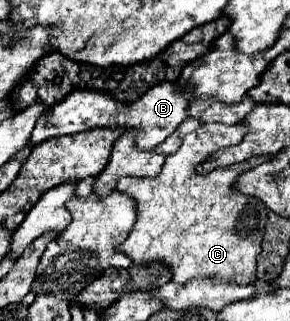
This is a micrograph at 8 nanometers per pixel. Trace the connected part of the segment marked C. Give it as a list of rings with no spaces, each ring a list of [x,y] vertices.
[[[203,123],[183,139],[183,145],[173,155],[165,159],[159,175],[119,179],[115,189],[127,193],[137,203],[135,227],[125,243],[119,245],[119,251],[129,255],[135,263],[165,263],[173,273],[173,281],[179,285],[191,277],[235,279],[237,283],[255,281],[255,263],[261,251],[269,209],[261,199],[241,193],[235,183],[239,175],[273,159],[273,155],[251,157],[211,173],[197,171],[197,165],[217,149],[241,143],[245,133],[245,123]]]

